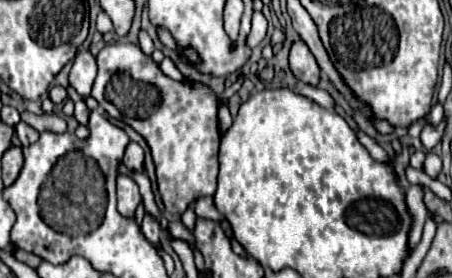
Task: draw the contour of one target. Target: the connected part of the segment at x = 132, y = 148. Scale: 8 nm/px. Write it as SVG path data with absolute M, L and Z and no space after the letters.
M131 141L131 143L127 145L125 155L123 155L123 163L125 163L129 169L133 169L133 171L139 171L139 169L143 167L143 149L141 149L135 141Z

